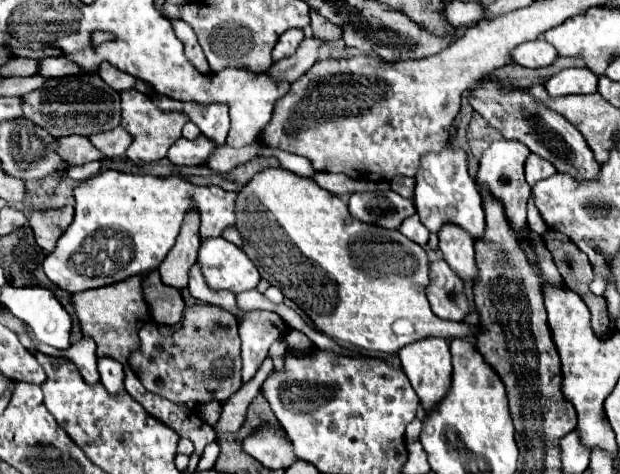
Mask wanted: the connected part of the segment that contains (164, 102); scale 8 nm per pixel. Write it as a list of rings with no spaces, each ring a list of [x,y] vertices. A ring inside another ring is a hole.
[[[154,96],[154,102],[156,102],[156,106],[164,108],[164,110],[184,110],[190,116],[190,120],[200,128],[200,132],[208,140],[212,140],[216,146],[222,146],[226,142],[228,126],[230,126],[226,106],[222,106],[222,104],[208,104],[208,106],[180,104],[180,102],[168,100],[166,96]]]

